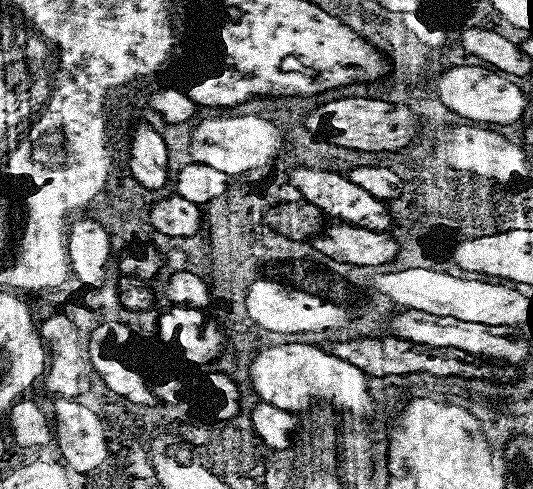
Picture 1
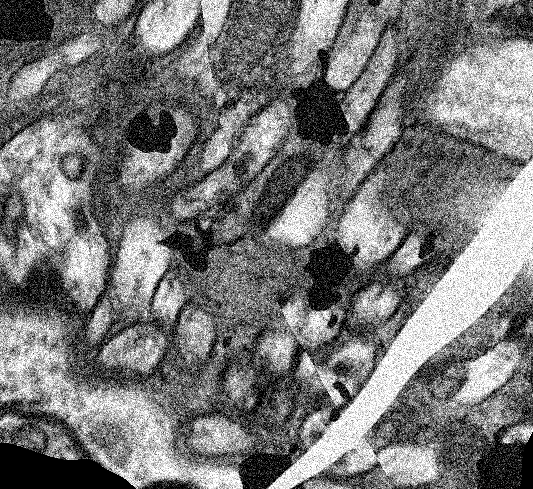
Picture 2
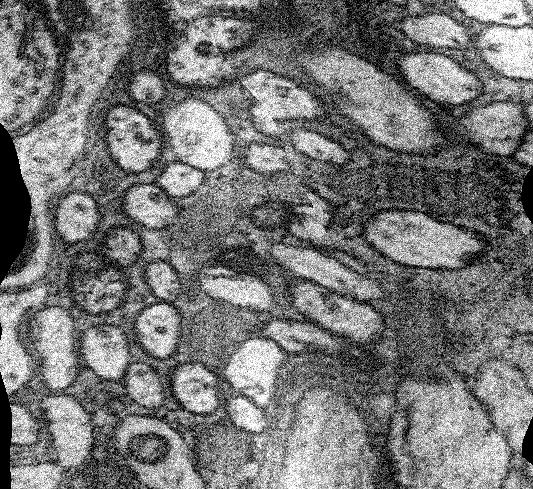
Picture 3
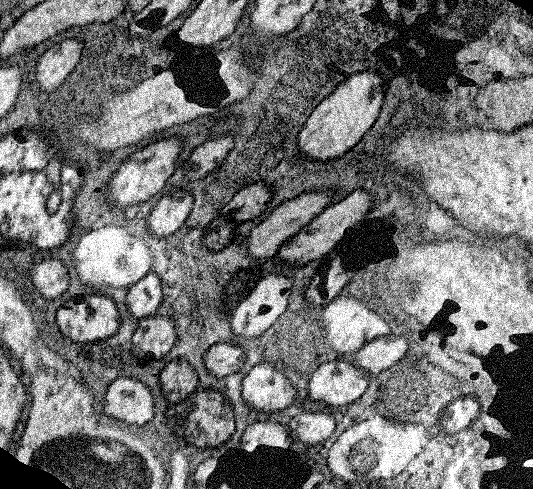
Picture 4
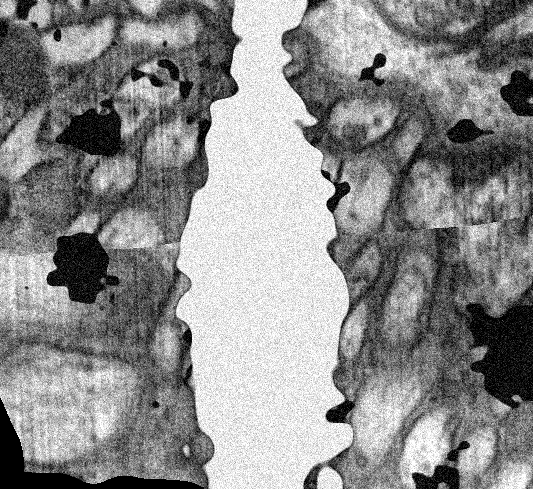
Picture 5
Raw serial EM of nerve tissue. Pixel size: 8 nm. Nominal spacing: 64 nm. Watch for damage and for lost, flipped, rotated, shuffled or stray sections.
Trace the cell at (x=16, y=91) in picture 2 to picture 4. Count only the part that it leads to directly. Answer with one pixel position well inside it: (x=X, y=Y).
(x=56, y=64)

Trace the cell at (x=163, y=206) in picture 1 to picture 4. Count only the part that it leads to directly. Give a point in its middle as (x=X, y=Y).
(x=153, y=338)

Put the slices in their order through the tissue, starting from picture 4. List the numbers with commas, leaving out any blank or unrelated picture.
4, 3, 5, 2, 1

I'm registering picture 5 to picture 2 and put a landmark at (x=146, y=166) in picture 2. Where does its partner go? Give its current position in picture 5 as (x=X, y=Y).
(x=404, y=300)

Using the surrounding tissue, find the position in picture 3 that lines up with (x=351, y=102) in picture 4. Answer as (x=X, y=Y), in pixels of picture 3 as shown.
(x=423, y=237)

